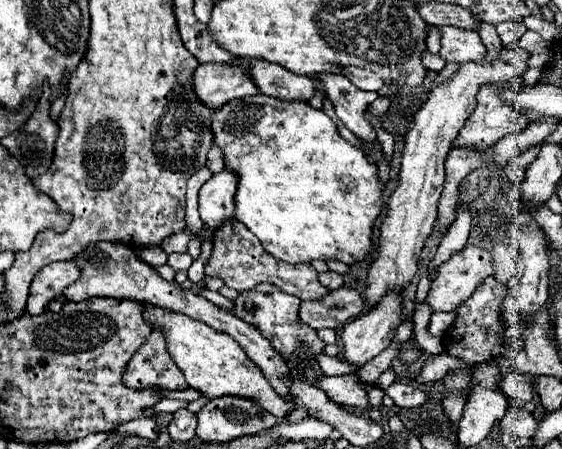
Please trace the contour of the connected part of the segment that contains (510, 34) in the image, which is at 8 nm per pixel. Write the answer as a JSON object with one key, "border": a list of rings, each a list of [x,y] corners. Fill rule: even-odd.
{"border":[[[515,19],[515,21],[505,21],[505,23],[497,23],[497,33],[503,41],[503,45],[513,45],[527,29],[523,25],[521,19]]]}

